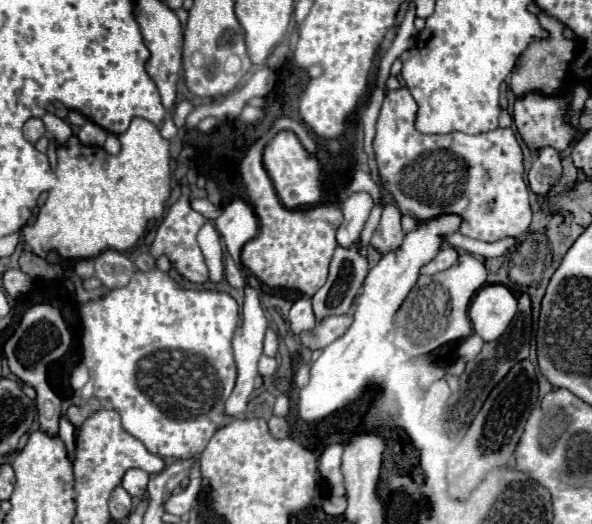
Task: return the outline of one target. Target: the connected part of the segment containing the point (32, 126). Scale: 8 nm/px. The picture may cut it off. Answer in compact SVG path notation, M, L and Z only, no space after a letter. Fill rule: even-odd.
M28 119L28 121L26 121L26 125L24 125L24 137L26 137L30 143L36 143L44 133L46 133L46 129L44 129L42 119Z

